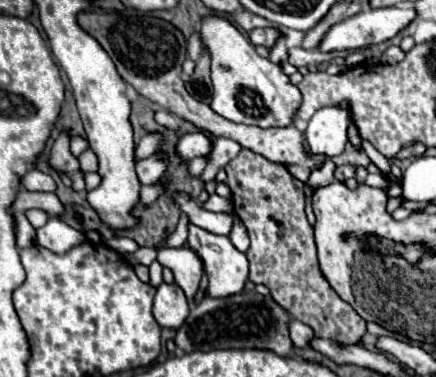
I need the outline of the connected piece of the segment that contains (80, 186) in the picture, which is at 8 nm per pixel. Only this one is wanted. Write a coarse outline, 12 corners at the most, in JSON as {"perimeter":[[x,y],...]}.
{"perimeter":[[67,132],[55,140],[47,164],[85,190],[79,160],[69,152]]}

